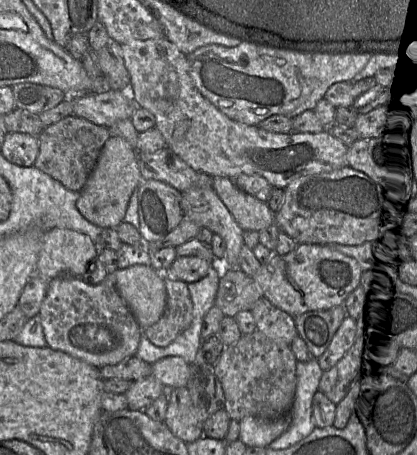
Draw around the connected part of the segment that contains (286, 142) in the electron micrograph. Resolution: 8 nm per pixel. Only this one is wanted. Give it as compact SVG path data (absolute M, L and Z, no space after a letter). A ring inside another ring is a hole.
M167 38L131 41L121 45L124 65L130 78L129 94L136 107L142 107L155 117L155 128L162 134L167 149L175 153L196 172L213 178L234 179L241 174L264 177L273 188L284 189L295 179L330 172L348 165L348 145L327 129L320 133L274 133L260 126L231 120L211 104L195 87L189 73L187 57Z

